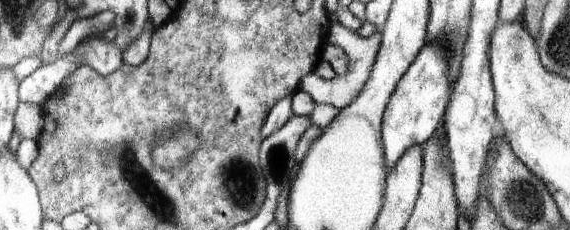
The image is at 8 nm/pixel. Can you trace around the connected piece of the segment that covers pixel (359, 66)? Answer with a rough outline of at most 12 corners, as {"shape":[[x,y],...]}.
{"shape":[[336,22],[328,42],[346,52],[347,72],[314,73],[300,88],[316,104],[343,109],[369,79],[381,32],[364,38]]}

